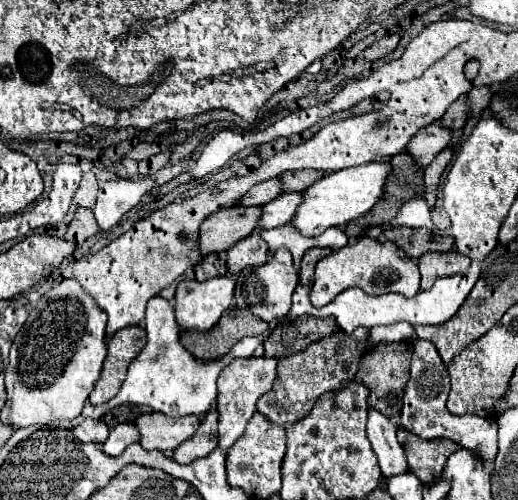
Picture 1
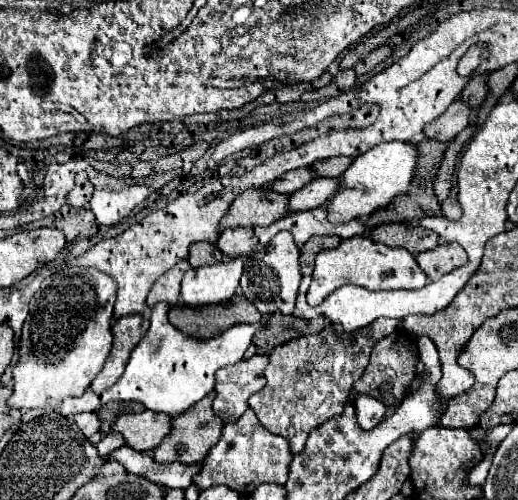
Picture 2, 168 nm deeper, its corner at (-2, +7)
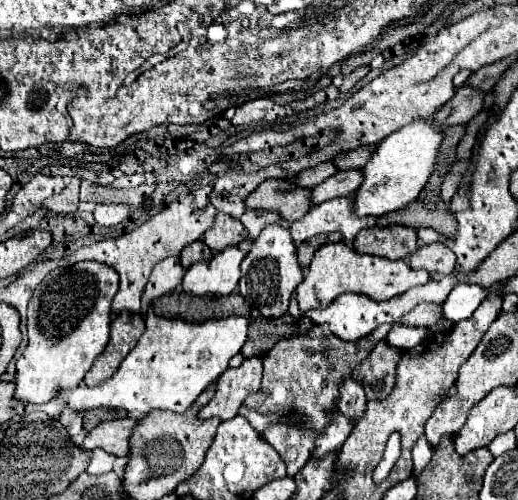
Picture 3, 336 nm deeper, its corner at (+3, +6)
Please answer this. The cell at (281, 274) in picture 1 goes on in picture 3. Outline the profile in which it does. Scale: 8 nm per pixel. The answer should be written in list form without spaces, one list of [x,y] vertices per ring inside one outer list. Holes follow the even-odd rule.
[[[280,224],[266,226],[260,232],[260,236],[252,242],[252,248],[242,260],[240,268],[242,268],[242,278],[238,290],[246,298],[246,302],[250,302],[250,306],[258,310],[260,316],[264,318],[278,318],[286,314],[290,296],[304,278],[296,260],[296,248],[292,244],[290,232],[284,230],[284,226]]]

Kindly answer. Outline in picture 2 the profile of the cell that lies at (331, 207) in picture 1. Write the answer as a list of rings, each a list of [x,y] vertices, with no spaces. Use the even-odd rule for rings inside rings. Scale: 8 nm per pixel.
[[[389,141],[389,143],[379,143],[367,153],[359,155],[351,167],[345,171],[345,175],[339,177],[341,189],[337,191],[335,197],[327,201],[327,211],[329,211],[329,221],[335,225],[347,223],[357,217],[371,215],[373,211],[385,207],[393,197],[403,195],[409,191],[409,185],[415,175],[417,167],[417,147],[407,141]]]

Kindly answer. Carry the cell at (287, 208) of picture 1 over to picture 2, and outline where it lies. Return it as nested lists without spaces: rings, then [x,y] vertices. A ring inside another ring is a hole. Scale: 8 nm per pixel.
[[[317,177],[297,193],[289,197],[289,211],[309,211],[315,207],[321,207],[339,191],[339,179],[329,177]]]

